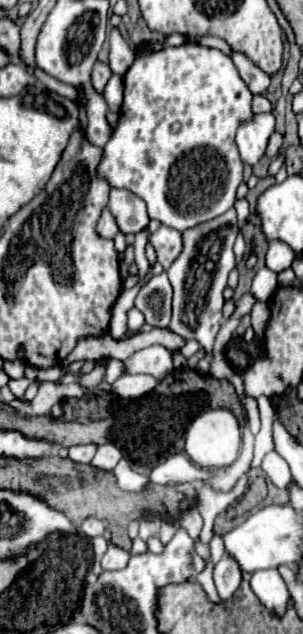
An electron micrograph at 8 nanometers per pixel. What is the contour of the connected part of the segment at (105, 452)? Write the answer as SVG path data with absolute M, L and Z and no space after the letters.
M102 444L102 446L98 446L98 452L92 458L90 466L94 466L96 470L102 470L102 472L112 472L120 458L122 458L122 452L114 444Z

